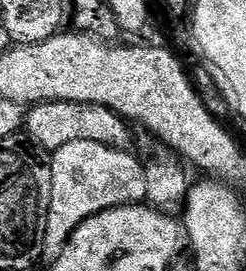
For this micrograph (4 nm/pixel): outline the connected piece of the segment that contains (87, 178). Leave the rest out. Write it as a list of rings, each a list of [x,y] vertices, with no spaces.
[[[73,140],[73,144],[57,148],[50,155],[51,162],[49,158],[45,226],[51,230],[70,232],[95,214],[118,206],[142,203],[146,199],[146,169],[144,163],[139,163],[133,155],[105,144],[93,144],[93,140]]]

